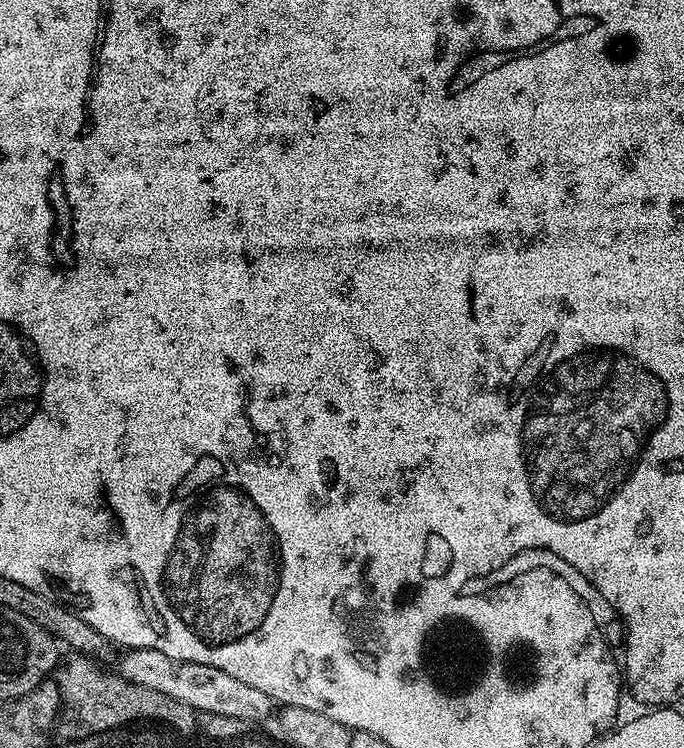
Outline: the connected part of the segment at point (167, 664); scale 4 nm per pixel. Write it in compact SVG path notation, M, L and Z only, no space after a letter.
M129 648L123 655L120 668L118 667L119 676L138 686L146 686L146 690L158 690L158 694L170 694L170 698L178 698L178 702L186 702L186 706L195 708L197 713L209 712L257 722L268 711L268 704L272 701L272 697L262 694L262 690L254 690L254 686L246 686L242 678L233 678L226 670L166 658L166 654L162 654L156 648Z

